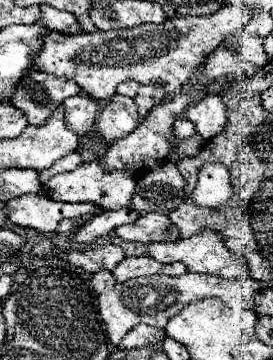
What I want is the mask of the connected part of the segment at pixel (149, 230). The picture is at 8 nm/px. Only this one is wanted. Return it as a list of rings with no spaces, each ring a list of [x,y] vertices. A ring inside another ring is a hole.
[[[146,213],[140,215],[134,223],[122,225],[114,229],[116,235],[124,241],[138,241],[144,245],[156,243],[156,241],[178,241],[180,231],[164,213]]]

